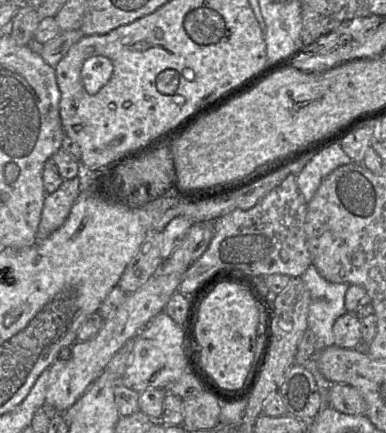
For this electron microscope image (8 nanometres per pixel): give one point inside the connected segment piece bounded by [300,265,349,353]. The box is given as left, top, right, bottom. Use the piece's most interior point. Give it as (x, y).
(327, 304)

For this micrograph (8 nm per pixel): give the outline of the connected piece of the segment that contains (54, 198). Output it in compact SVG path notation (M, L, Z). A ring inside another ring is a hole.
M75 177L63 180L57 191L46 195L37 231L37 241L47 238L63 225L80 192L81 180Z

